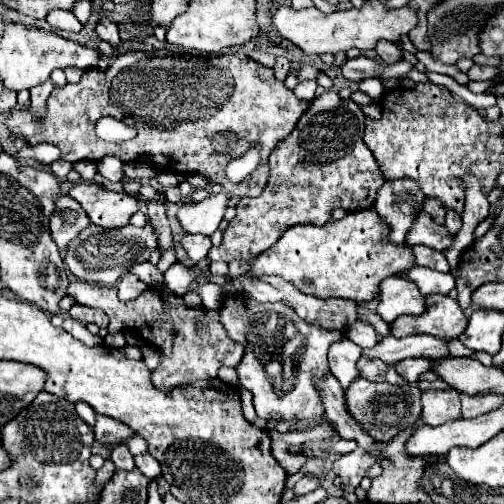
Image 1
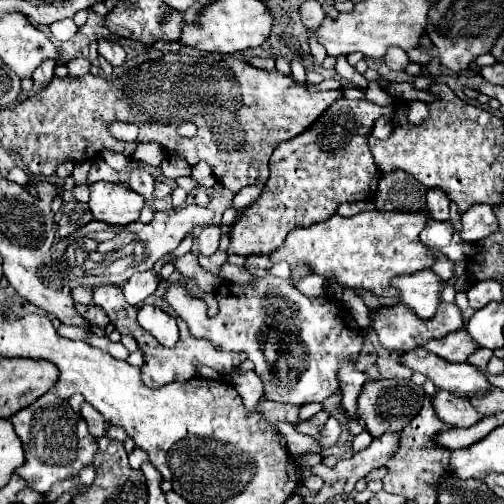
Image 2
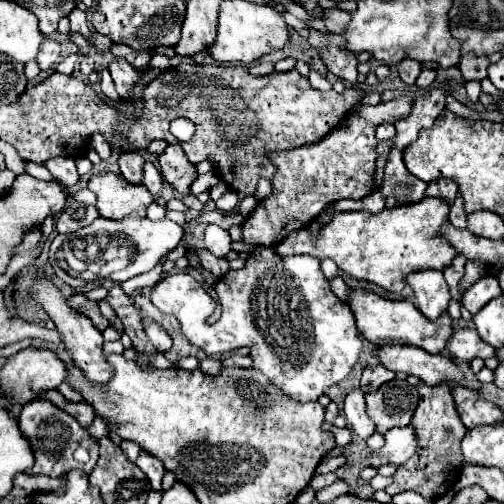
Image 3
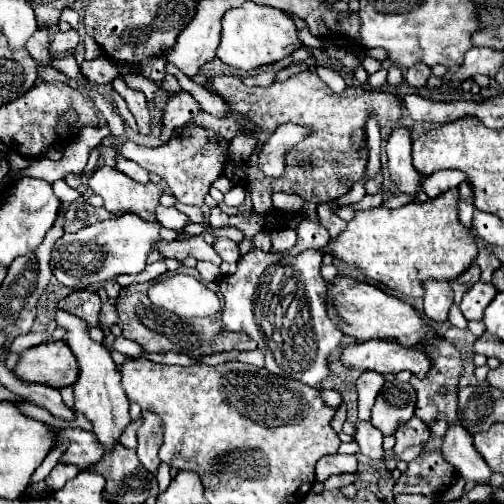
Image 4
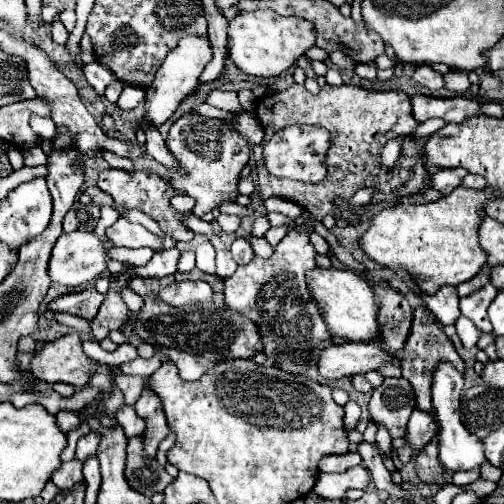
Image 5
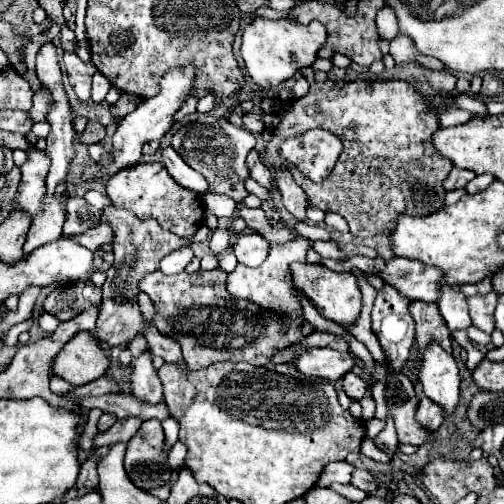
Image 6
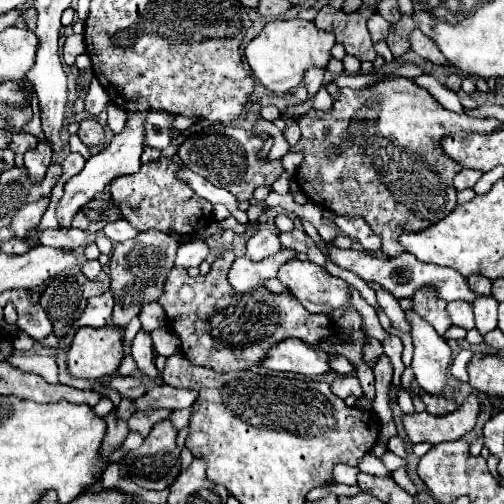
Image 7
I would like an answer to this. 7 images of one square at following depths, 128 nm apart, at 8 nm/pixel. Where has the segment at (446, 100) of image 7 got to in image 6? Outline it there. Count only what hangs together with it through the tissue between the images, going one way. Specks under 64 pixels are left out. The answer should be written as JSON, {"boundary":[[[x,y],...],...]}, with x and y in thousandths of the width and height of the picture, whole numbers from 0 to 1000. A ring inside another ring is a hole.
{"boundary":[[[905,187],[905,190],[893,190],[901,198],[901,210],[905,214],[917,214],[917,218],[929,218],[938,226],[968,226],[962,206],[946,196],[933,194],[925,187]]]}

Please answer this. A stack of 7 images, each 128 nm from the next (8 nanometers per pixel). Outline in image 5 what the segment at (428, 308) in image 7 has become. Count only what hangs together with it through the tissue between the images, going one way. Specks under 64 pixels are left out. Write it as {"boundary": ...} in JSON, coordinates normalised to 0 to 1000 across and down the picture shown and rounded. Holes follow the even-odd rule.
{"boundary":[[[829,607],[821,615],[821,635],[817,635],[817,659],[813,671],[798,694],[798,714],[794,714],[794,730],[798,730],[798,746],[817,762],[821,778],[825,778],[825,798],[829,810],[841,817],[857,817],[857,798],[853,798],[853,766],[857,766],[857,738],[861,730],[877,718],[893,718],[909,738],[921,738],[921,718],[909,706],[909,698],[901,694],[897,679],[889,675],[889,667],[877,655],[877,643],[865,643],[865,635],[857,635],[857,619],[849,619],[841,607]]]}

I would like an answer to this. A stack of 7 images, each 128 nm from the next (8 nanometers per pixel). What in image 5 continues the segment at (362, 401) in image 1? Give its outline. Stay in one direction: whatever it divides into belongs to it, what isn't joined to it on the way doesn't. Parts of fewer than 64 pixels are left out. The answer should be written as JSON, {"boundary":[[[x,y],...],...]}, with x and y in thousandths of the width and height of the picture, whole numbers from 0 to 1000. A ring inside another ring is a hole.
{"boundary":[[[766,750],[758,766],[738,778],[730,817],[742,837],[770,849],[778,869],[802,869],[810,825],[825,806],[821,774],[806,750]]]}

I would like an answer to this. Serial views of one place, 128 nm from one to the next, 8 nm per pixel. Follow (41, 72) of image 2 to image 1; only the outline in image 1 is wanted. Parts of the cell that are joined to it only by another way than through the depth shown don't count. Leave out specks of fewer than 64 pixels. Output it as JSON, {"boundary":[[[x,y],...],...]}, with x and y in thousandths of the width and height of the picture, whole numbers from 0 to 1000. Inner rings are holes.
{"boundary":[[[95,155],[87,167],[75,167],[71,175],[60,179],[60,214],[71,222],[71,226],[87,226],[91,218],[91,198],[99,190],[99,183],[107,179],[107,167],[103,159]]]}

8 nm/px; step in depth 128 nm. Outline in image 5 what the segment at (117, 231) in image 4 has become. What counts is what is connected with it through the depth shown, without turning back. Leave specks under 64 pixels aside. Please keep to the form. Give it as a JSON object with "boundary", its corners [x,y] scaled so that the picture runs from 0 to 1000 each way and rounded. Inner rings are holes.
{"boundary":[[[143,460],[123,464],[95,520],[95,548],[107,563],[159,567],[167,560],[187,560],[210,536],[218,512],[214,496],[183,460]]]}

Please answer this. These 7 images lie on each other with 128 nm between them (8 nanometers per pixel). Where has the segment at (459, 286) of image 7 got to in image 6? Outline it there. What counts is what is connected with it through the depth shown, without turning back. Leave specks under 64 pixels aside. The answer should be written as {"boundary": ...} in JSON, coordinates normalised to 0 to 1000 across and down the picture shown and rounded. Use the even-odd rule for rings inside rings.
{"boundary":[[[782,508],[762,524],[758,536],[750,536],[750,544],[766,563],[778,563],[778,571],[786,571],[810,595],[865,599],[873,591],[873,556],[881,552],[881,540],[865,528]]]}

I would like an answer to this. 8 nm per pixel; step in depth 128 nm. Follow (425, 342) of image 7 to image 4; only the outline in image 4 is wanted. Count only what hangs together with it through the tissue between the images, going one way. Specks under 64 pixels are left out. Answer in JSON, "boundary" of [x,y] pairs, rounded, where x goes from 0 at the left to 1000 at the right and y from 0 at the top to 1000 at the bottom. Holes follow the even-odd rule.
{"boundary":[[[893,845],[885,865],[881,865],[881,913],[897,921],[909,940],[933,956],[964,956],[976,944],[976,933],[968,921],[960,921],[960,909],[948,905],[940,881],[937,881],[937,861],[925,857],[917,845]]]}

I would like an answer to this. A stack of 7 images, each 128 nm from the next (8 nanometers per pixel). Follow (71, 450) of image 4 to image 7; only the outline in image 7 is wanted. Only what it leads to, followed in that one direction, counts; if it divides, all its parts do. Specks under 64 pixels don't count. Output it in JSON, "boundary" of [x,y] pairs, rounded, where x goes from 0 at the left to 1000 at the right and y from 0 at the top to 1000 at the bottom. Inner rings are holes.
{"boundary":[[[286,813],[286,817],[270,817],[254,833],[254,849],[278,857],[290,869],[294,857],[302,853],[302,845],[310,837],[317,837],[317,833],[329,833],[337,821],[341,821],[341,813]]]}

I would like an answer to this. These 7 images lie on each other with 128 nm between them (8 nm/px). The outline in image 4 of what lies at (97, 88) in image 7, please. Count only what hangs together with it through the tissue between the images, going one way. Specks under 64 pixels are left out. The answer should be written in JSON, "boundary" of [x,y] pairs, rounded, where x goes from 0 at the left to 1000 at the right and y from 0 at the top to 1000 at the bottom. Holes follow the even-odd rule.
{"boundary":[[[194,111],[179,123],[167,119],[159,139],[187,167],[218,167],[238,149],[230,127],[220,119],[210,119],[210,111]]]}

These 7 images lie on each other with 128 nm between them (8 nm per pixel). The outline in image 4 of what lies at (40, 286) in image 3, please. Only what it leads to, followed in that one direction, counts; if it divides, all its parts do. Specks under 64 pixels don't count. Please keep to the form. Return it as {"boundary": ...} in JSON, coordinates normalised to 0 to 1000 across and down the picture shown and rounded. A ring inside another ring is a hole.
{"boundary":[[[115,615],[111,639],[115,639],[115,647],[127,647],[135,655],[131,679],[143,690],[143,698],[155,714],[155,726],[159,726],[159,746],[155,746],[155,758],[147,762],[147,794],[151,794],[147,810],[179,833],[183,857],[194,865],[206,893],[222,893],[226,881],[234,877],[234,869],[242,865],[242,857],[250,853],[250,845],[258,841],[254,790],[238,762],[238,734],[226,722],[218,698],[206,687],[179,675],[175,643],[167,635]]]}

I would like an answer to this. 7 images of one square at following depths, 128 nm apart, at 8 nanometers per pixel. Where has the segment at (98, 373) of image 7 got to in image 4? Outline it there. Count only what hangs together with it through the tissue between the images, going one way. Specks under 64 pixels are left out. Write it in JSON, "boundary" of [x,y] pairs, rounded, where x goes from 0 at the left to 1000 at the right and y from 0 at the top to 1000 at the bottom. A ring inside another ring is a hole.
{"boundary":[[[115,675],[48,694],[28,738],[44,754],[123,770],[151,758],[151,730],[155,722],[143,694],[127,675]]]}

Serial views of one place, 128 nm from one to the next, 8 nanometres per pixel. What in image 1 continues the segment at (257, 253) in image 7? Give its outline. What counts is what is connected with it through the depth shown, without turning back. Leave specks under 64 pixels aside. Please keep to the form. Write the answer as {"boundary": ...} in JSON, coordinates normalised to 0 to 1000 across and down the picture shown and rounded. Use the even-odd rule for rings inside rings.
{"boundary":[[[365,464],[361,468],[361,488],[373,500],[373,508],[393,520],[401,512],[409,512],[413,496],[421,492],[417,468],[397,468],[397,464]]]}

